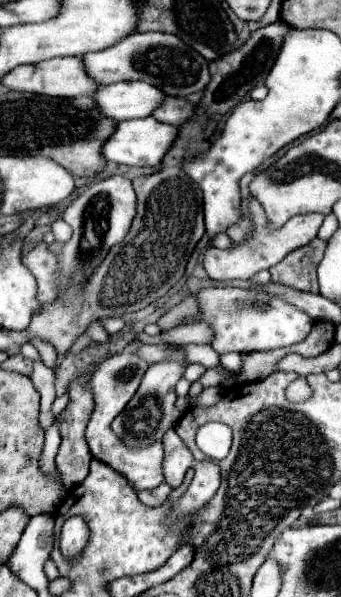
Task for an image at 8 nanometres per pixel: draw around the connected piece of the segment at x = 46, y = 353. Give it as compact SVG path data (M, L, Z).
M34 338L31 339L29 343L36 347L41 357L42 363L44 363L46 367L50 367L50 369L56 369L57 355L55 349L52 347L50 343L48 343L48 341Z

